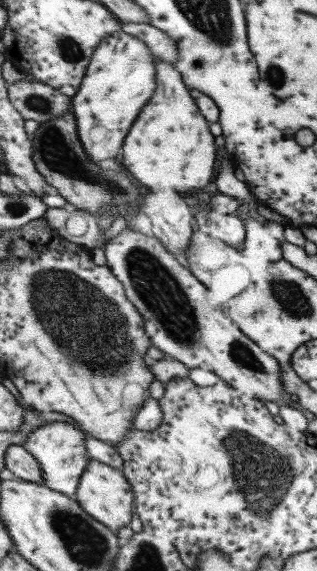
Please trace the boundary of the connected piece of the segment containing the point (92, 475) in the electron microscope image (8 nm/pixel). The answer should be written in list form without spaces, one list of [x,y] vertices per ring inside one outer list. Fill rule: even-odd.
[[[92,459],[91,466],[79,483],[77,501],[92,517],[106,525],[112,532],[118,533],[124,526],[129,527],[132,523],[132,501],[136,503],[136,495],[131,482],[124,475],[110,465]]]

